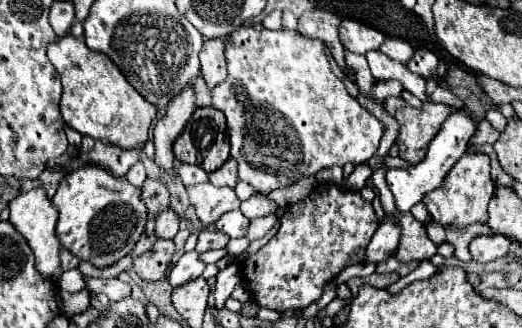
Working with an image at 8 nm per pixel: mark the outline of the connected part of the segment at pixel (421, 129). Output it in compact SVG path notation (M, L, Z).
M387 98L383 106L399 122L395 144L399 146L399 158L409 164L423 160L423 152L427 152L427 140L439 132L439 124L443 124L443 120L447 120L451 114L447 104L429 102L427 106L413 108L403 98Z

